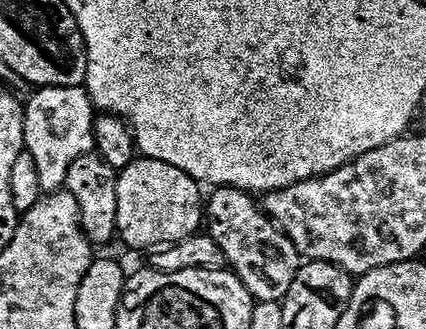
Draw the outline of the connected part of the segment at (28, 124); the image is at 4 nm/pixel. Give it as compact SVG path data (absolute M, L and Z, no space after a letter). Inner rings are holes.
M83 86L36 87L32 92L23 110L23 147L33 154L40 189L53 192L64 187L69 162L94 149L97 109Z

